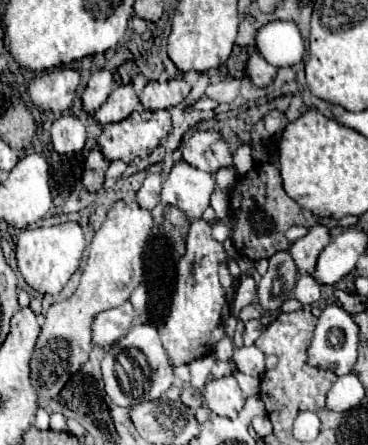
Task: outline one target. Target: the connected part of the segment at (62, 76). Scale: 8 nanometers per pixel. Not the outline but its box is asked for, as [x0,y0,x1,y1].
[28,69,80,113]

